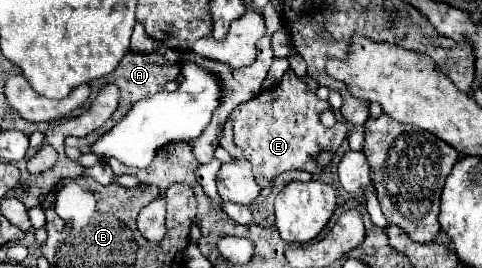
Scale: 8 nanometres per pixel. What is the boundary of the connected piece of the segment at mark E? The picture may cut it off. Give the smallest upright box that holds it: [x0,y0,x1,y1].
[220,68,348,188]

